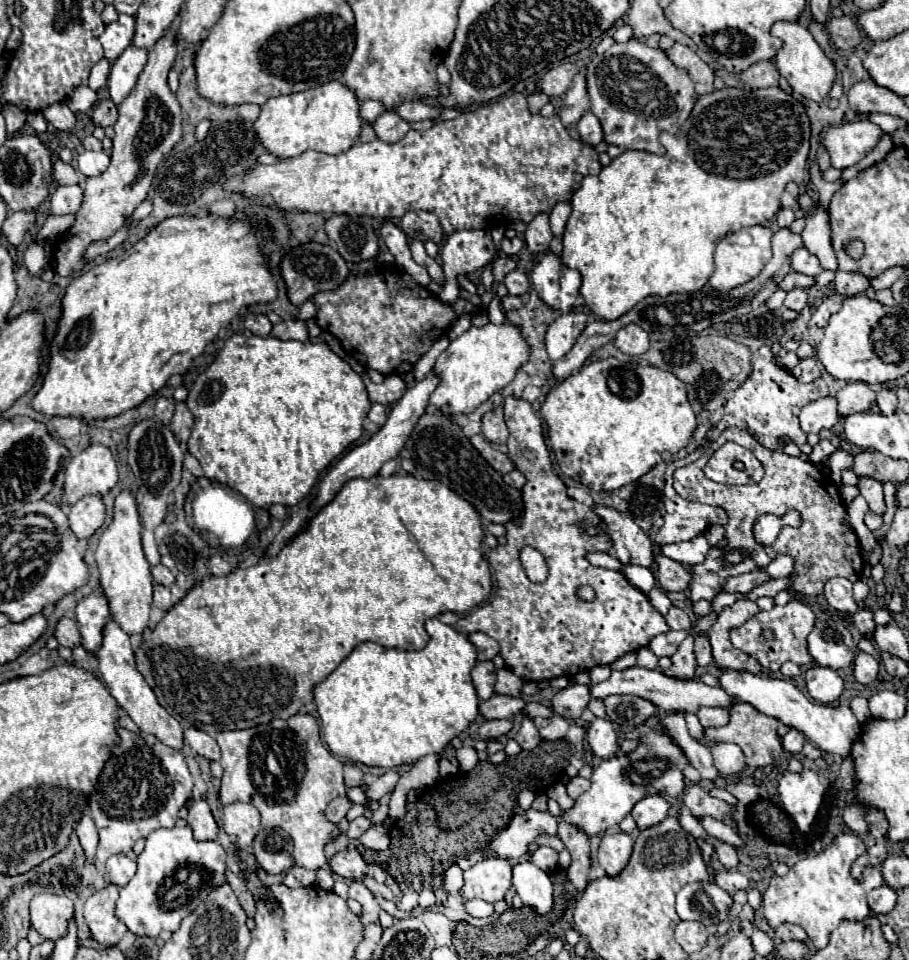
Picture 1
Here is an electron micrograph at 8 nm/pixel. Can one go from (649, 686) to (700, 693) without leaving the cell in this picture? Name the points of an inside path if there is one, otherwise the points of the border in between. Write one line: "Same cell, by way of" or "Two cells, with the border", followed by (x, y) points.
Same cell, by way of (672, 689)

